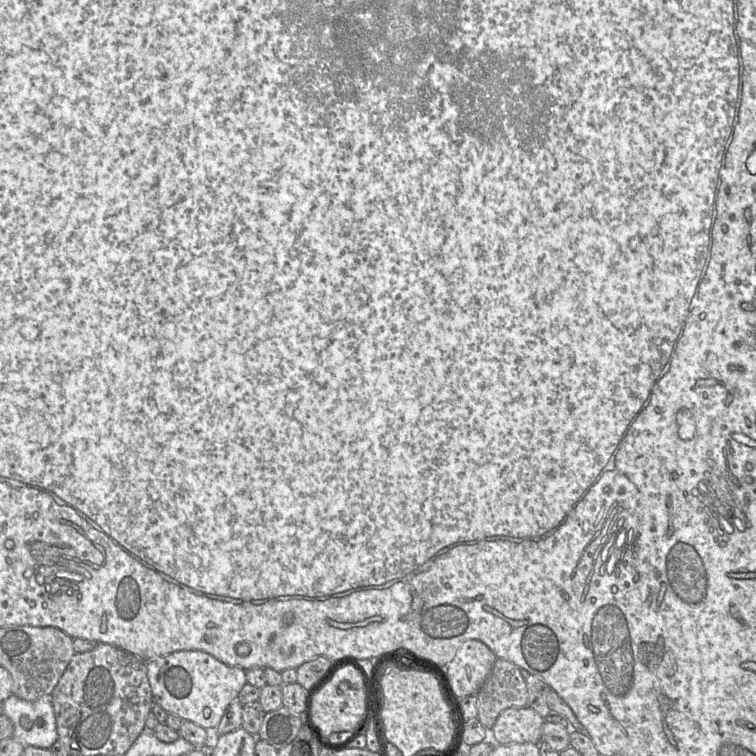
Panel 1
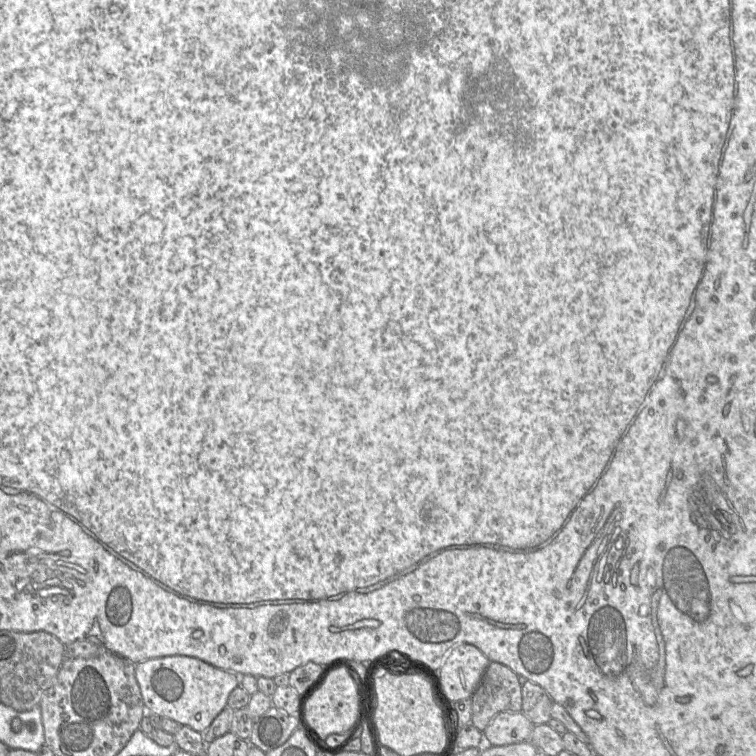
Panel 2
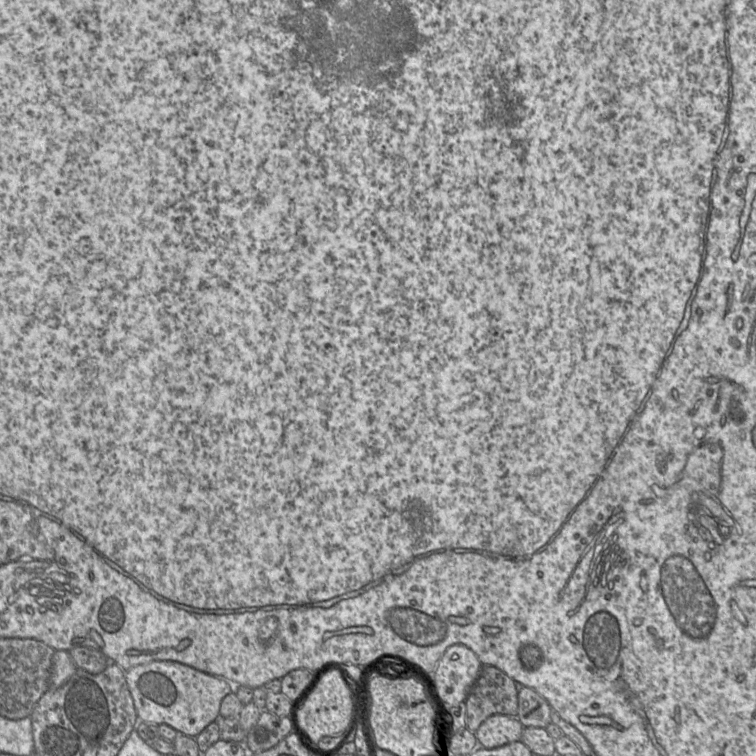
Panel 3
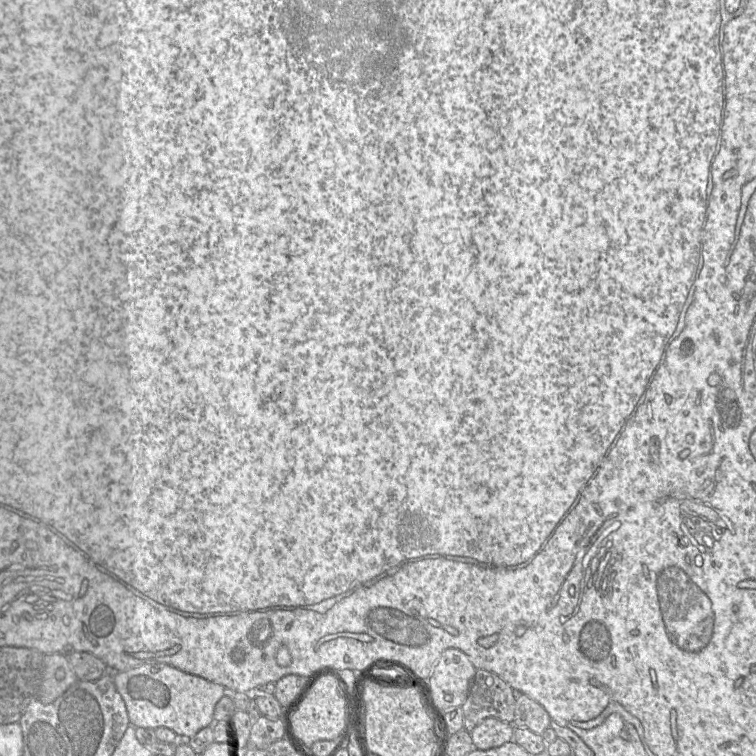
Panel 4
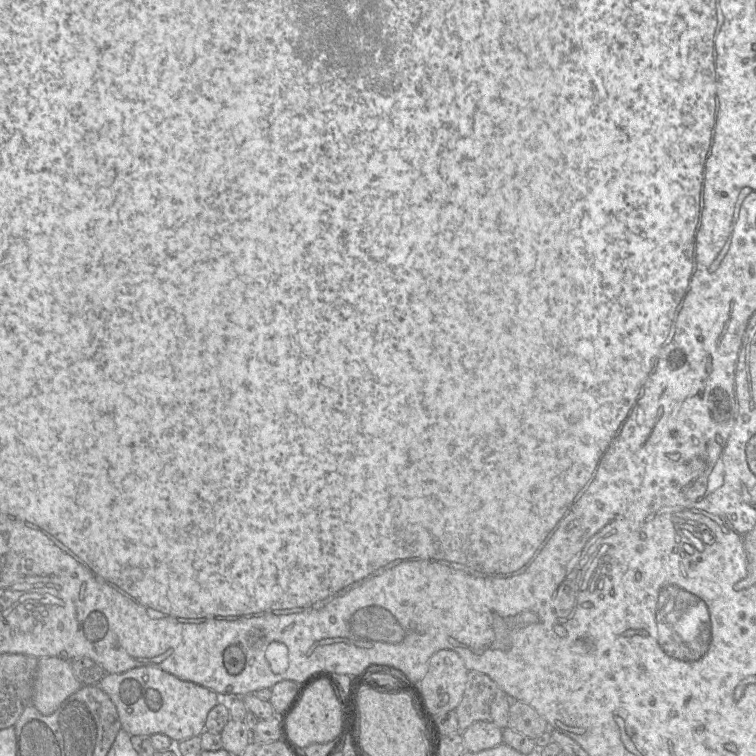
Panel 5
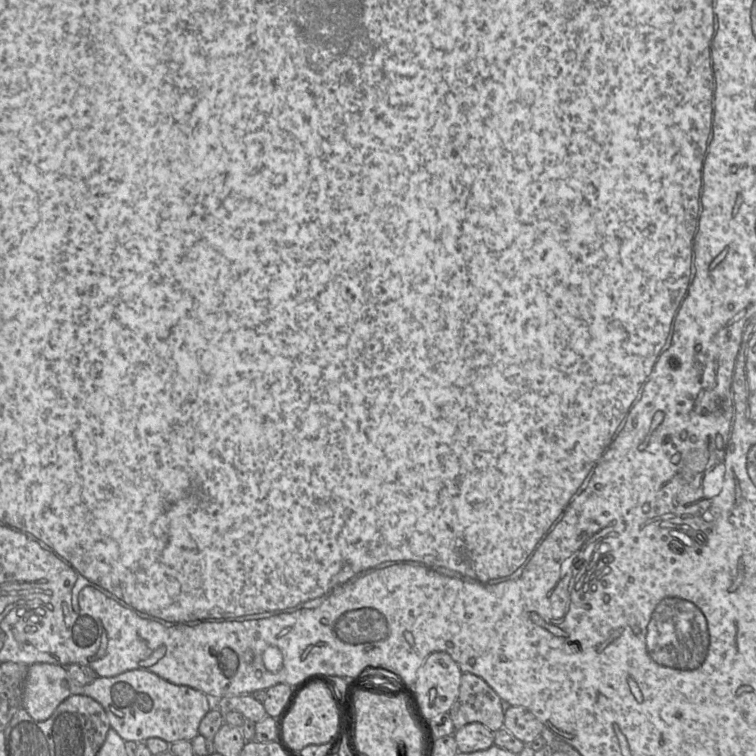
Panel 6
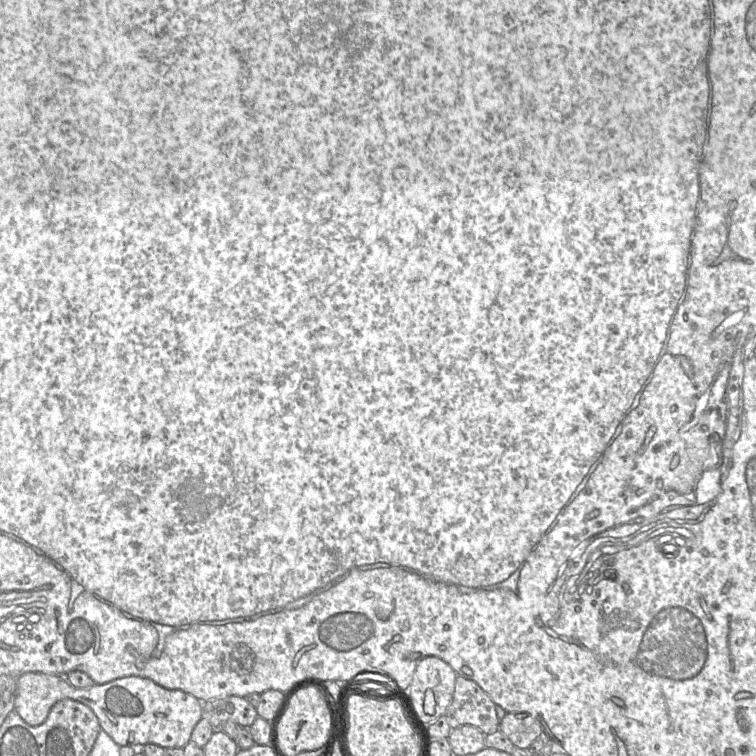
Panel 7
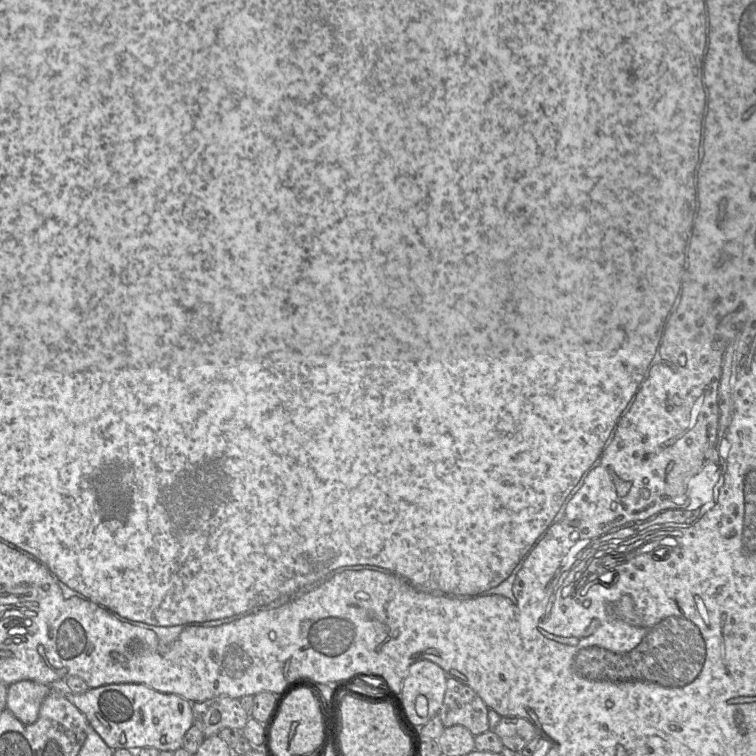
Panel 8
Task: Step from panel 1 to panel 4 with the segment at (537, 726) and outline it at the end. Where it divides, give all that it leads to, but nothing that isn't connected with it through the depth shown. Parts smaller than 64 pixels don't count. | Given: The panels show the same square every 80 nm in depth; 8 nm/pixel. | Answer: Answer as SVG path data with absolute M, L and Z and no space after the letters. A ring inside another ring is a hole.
M487 717L480 721L470 734L475 749L489 750L512 741L514 728L513 723Z

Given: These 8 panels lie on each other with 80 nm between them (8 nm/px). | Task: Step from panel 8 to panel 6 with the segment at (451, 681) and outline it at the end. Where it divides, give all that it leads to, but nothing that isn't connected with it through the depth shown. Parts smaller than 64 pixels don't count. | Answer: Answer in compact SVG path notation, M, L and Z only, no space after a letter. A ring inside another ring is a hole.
M464 672L459 694L449 710L455 730L468 723L480 722L492 732L504 728L506 704L481 677Z

